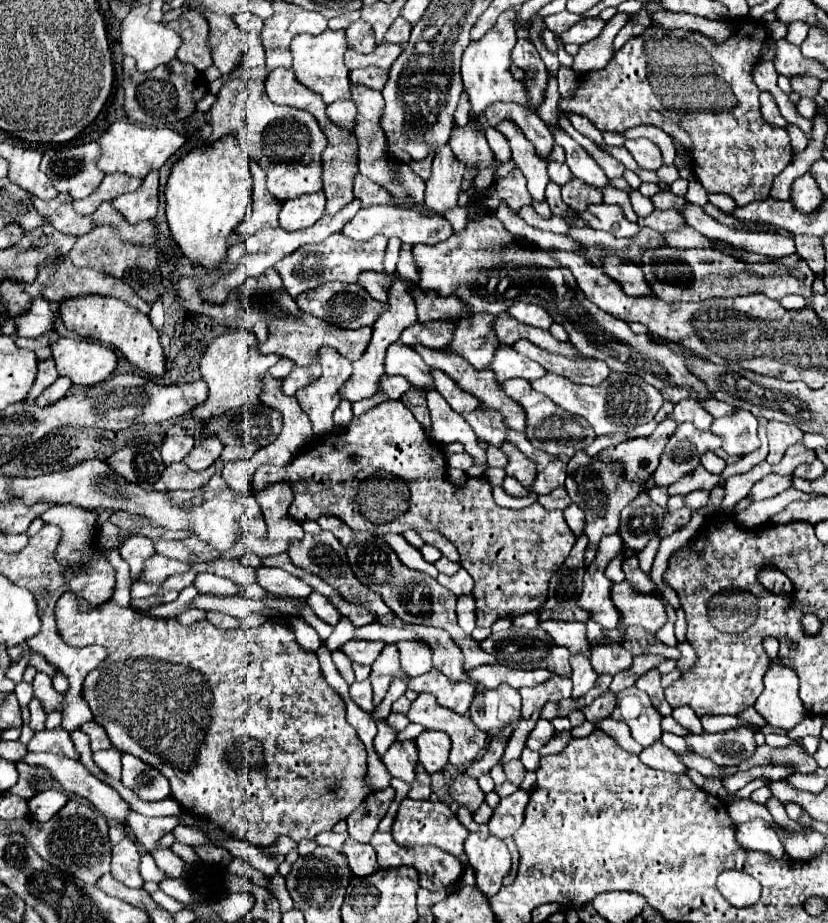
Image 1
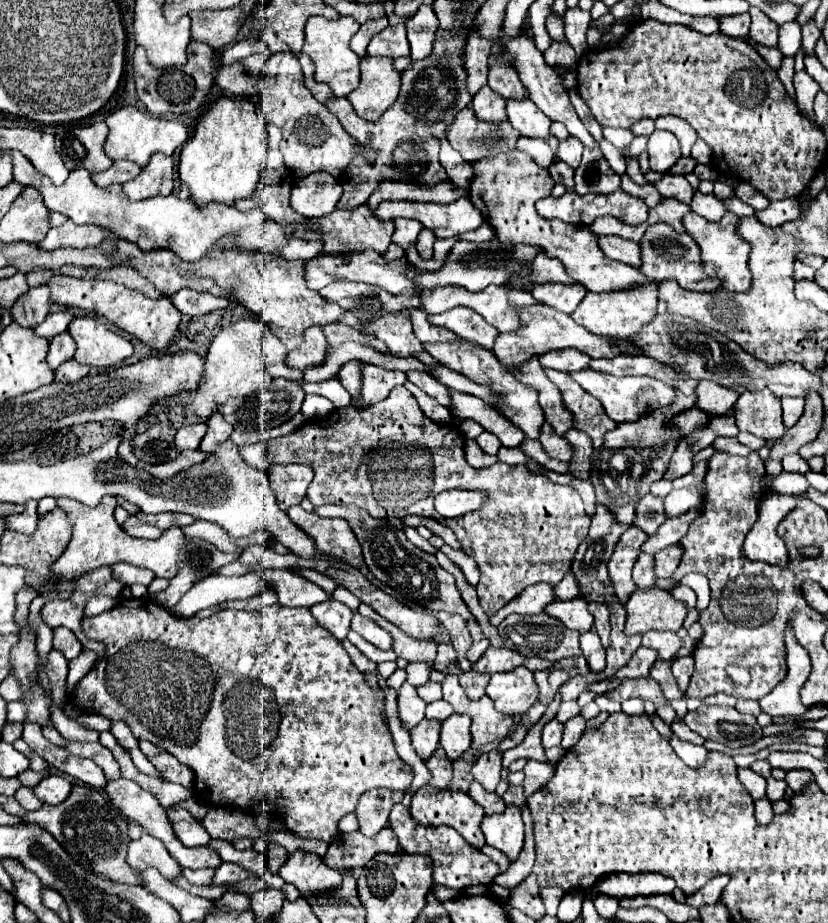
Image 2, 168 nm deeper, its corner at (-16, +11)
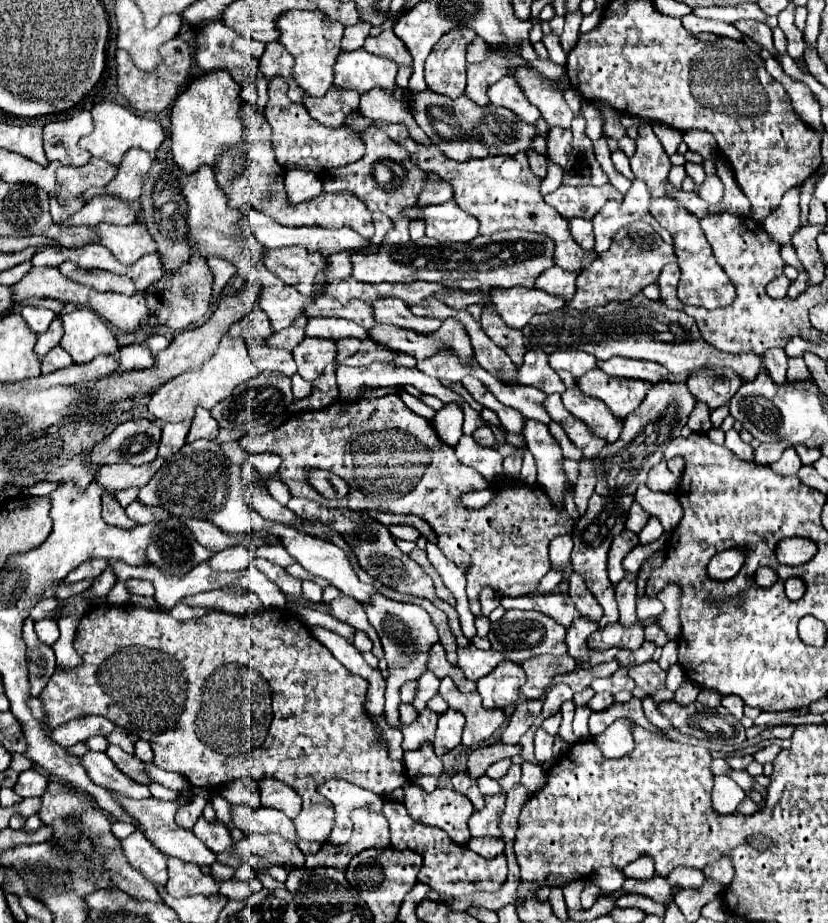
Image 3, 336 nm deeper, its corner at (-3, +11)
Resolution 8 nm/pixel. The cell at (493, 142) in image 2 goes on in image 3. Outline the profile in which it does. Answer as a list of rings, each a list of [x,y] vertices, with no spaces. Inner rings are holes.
[[[431,90],[417,92],[413,94],[411,100],[411,112],[415,116],[415,122],[431,138],[431,142],[457,162],[487,158],[489,154],[511,154],[525,150],[529,146],[531,136],[535,134],[535,128],[531,124],[523,128],[521,120],[513,116],[513,112],[495,106],[479,108],[475,106],[475,102],[467,100],[465,94],[453,100],[449,96],[435,94]]]

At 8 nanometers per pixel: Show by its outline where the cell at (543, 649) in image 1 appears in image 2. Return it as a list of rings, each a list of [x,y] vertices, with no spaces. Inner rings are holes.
[[[546,612],[542,614],[510,614],[500,626],[498,626],[498,634],[504,640],[504,646],[510,650],[516,650],[524,656],[538,656],[550,662],[556,662],[560,658],[568,658],[568,656],[580,656],[580,634],[572,632],[570,628],[564,628],[564,624],[560,624],[560,620],[548,616]]]

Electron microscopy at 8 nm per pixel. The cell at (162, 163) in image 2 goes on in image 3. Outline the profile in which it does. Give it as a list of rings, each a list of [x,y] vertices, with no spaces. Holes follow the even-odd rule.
[[[137,148],[127,152],[115,180],[111,180],[111,184],[105,186],[107,192],[111,196],[119,196],[119,200],[127,200],[127,202],[139,200],[153,160],[155,158],[149,152],[143,152]]]

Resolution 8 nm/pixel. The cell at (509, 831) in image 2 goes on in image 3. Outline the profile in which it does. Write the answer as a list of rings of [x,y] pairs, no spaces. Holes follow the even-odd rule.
[[[503,794],[485,796],[485,808],[483,810],[475,810],[473,816],[469,818],[471,836],[473,838],[479,838],[479,836],[503,838],[503,834],[499,830],[499,818],[503,814],[503,808],[505,808]]]

